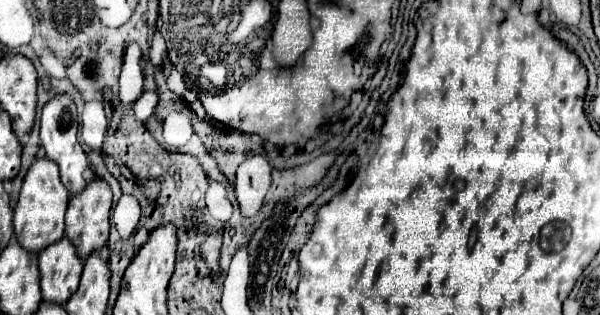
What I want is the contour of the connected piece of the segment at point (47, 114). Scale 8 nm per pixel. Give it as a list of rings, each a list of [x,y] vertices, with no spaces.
[[[56,94],[50,98],[42,108],[40,118],[40,144],[46,150],[46,156],[60,166],[60,178],[70,194],[78,194],[78,190],[84,188],[84,170],[88,166],[88,156],[78,142],[78,114],[76,114],[76,102],[70,94]]]

